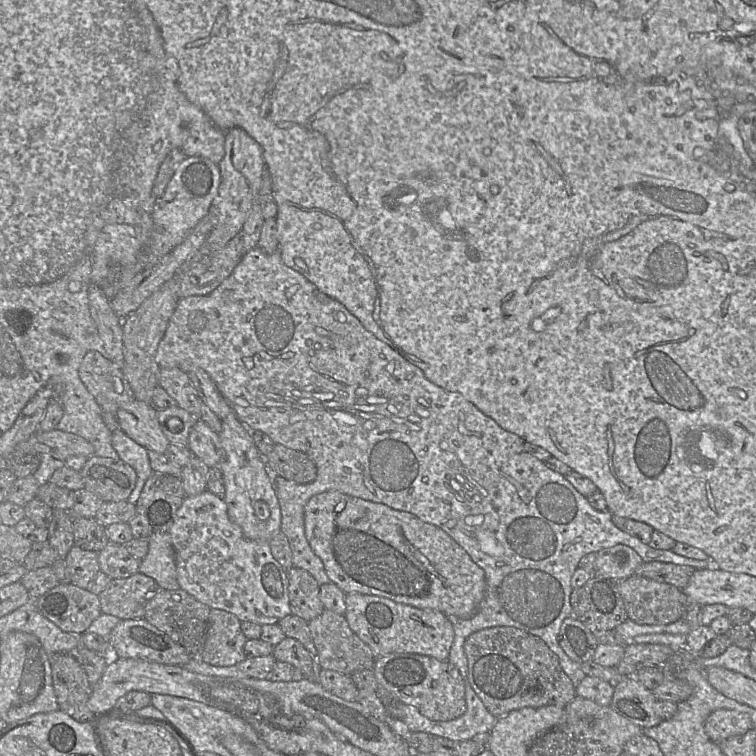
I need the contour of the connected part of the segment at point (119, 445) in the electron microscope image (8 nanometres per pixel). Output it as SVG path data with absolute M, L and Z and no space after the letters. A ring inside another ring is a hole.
M121 429L112 432L112 446L119 458L130 465L140 479L148 479L154 472L150 466L148 450L128 437Z

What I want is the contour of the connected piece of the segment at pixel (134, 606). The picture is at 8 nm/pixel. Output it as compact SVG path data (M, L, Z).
M140 572L126 578L111 580L99 594L100 609L104 614L112 615L120 620L144 618L145 605L160 589L156 581Z

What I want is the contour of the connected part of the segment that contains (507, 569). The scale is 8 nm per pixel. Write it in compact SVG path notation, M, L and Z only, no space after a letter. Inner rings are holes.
M256 246L245 253L233 272L209 294L180 298L169 319L165 334L157 347L155 362L160 368L179 367L185 372L189 372L195 368L202 369L209 375L219 393L231 406L237 418L250 431L262 431L267 434L274 443L282 444L296 451L302 451L315 461L317 466L317 478L312 483L298 484L279 476L276 472L270 472L270 480L279 501L281 531L288 538L292 551L293 566L309 572L320 586L331 581L325 571L322 560L314 553L305 536L304 509L311 497L329 490L337 490L350 496L385 504L395 510L409 512L420 520L441 528L470 556L472 561L484 571L486 590L477 611L468 619L452 621L454 641L450 649L448 661L459 670L464 681L467 710L461 717L451 721L432 721L423 716L418 709L413 706L404 705L400 702L397 702L395 705L390 705L390 716L392 718L401 719L407 725L410 732L425 732L452 741L470 740L479 733L491 732L498 718L486 709L481 699L472 689L468 681L468 661L464 651L464 642L467 637L474 632L486 628L515 627L541 638L558 657L563 672L571 680L574 687L585 678L586 675L580 669L579 664L569 659L559 646L557 640L562 622L572 615L572 607L570 604L570 595L573 590L571 587L571 577L577 568L579 560L584 555L597 553L601 549L609 548L617 544L623 544L632 548L644 562L656 561L672 563L690 566L696 570L719 569L711 565L709 559L704 561L695 560L678 555L672 550L654 549L648 546L648 544L641 542L638 538L618 529L613 524L612 514L609 511L598 511L591 507L587 499L580 494L562 474L549 469L543 461L538 460L526 452L523 448L524 440L514 433L501 428L492 418L481 412L459 392L448 391L429 381L421 369L406 360L388 344L375 337L341 303L321 292L302 274L286 266L281 259L279 251L267 254Z

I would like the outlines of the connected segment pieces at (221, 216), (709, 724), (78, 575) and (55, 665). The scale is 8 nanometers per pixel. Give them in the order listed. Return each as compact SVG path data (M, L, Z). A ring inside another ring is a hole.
M231 128L224 133L224 155L218 164L220 182L209 211L213 228L206 238L204 252L221 249L242 231L247 215L258 197L265 174L262 149L257 142L240 128Z
M730 709L713 711L704 724L705 733L714 743L743 735L751 728L753 728L753 723L747 713Z
M74 545L65 558L69 582L86 589L100 572L98 552Z
M74 653L50 655L52 684L59 710L78 722L94 723L97 715L88 707L92 687Z

